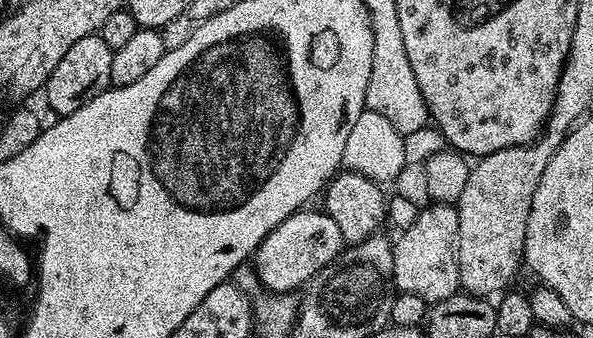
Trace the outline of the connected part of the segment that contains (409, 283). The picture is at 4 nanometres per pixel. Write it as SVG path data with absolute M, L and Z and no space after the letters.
M428 203L421 208L410 227L399 230L395 238L393 286L401 293L418 295L418 299L427 301L429 306L438 304L442 299L461 292L456 258L456 240L458 239L458 211L452 203Z

